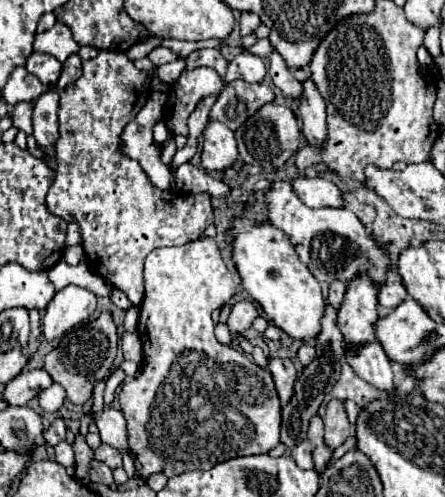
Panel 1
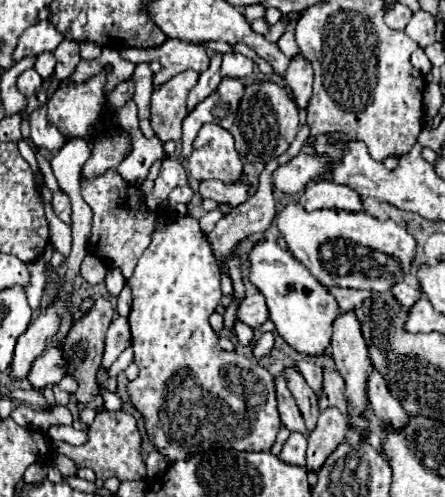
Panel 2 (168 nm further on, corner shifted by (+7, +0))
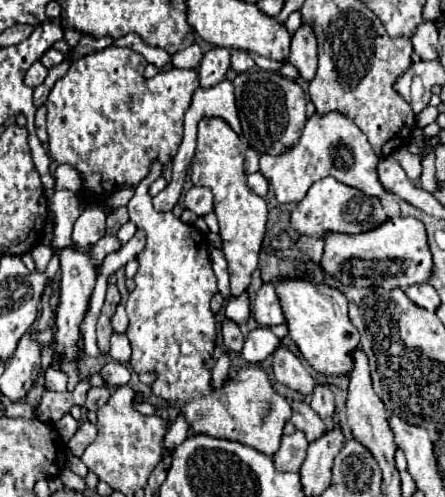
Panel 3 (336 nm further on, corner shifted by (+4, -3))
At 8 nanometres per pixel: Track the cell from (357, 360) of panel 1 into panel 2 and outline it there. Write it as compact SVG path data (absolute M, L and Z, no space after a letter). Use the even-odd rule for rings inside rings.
M372 371L368 375L368 401L370 407L374 411L374 415L384 421L390 423L394 429L402 429L408 423L408 415L402 411L400 401L396 401L392 397L392 393L388 393L388 383L384 381L384 375L380 371Z

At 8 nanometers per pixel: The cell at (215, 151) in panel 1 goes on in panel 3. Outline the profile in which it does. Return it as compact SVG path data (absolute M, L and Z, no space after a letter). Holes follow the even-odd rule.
M203 118L197 124L197 150L191 164L191 180L195 186L207 186L213 192L213 210L219 220L223 252L231 274L231 296L239 296L251 282L267 222L265 200L247 188L247 174L243 170L245 148L243 140L225 120Z

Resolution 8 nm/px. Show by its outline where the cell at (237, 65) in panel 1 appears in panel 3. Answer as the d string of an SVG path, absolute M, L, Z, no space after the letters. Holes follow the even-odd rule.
M231 50L231 66L233 66L235 72L247 72L249 68L255 66L255 62L253 62L253 58L247 52Z

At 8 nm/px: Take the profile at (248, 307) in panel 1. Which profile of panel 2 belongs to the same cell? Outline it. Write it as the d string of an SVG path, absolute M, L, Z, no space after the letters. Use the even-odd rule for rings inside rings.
M260 293L252 295L252 297L246 297L238 311L236 311L236 319L246 323L248 327L256 329L260 327L266 319L268 319L268 309L266 309L266 303L264 303L264 297Z

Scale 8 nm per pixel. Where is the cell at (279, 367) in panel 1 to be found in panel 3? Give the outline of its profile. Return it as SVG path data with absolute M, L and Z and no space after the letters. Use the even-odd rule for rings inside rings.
M295 400L291 402L293 406L293 418L291 422L295 424L297 430L305 432L309 442L315 442L319 436L323 436L323 432L327 432L323 420L317 416L317 412L303 400Z

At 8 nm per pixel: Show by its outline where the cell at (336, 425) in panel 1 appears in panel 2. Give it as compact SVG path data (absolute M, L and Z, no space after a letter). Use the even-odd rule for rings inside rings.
M324 409L318 417L318 425L308 435L306 469L318 471L326 457L344 441L348 431L348 419L338 409Z

